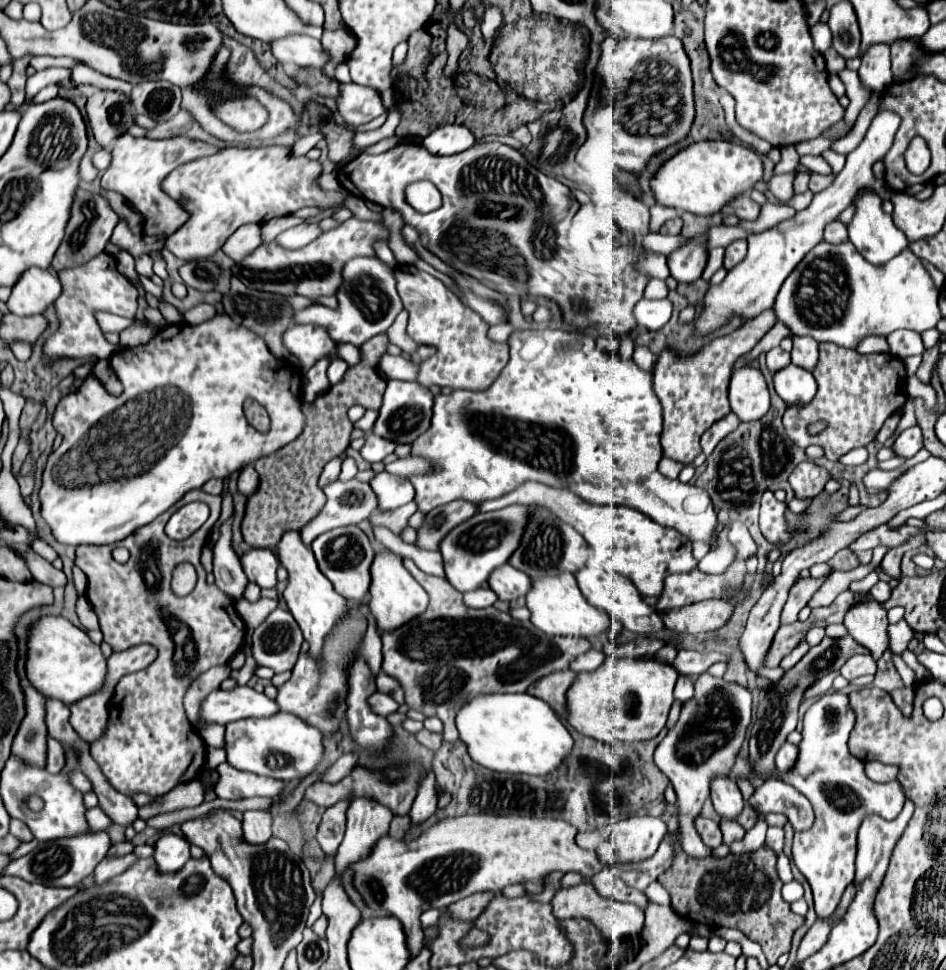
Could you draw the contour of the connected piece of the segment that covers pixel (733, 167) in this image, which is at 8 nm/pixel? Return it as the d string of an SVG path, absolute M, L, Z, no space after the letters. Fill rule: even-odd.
M702 141L674 155L650 181L656 201L664 207L690 211L694 215L716 215L730 201L754 189L764 177L764 165L758 153L730 141Z

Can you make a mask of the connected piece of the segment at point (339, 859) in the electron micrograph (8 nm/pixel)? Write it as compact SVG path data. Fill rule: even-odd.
M356 797L346 811L346 835L336 853L336 873L342 873L350 861L370 853L374 841L388 831L392 821L390 807L370 797Z

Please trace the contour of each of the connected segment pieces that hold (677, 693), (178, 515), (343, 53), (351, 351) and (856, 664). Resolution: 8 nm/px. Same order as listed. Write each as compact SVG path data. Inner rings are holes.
M678 675L678 681L676 681L676 689L674 689L674 697L680 701L680 703L686 703L690 697L694 695L694 687L692 687L692 681L686 679L686 675Z
M194 501L188 505L182 505L166 523L166 535L170 539L186 539L196 529L202 527L202 523L208 519L208 507L206 503Z
M342 27L342 29L336 29L336 31L324 31L322 43L328 49L328 53L332 53L332 57L334 57L334 61L330 65L326 65L326 69L324 69L326 75L332 77L334 64L338 64L350 56L352 49L356 46L356 40L346 27Z
M342 343L342 345L338 345L338 347L336 347L336 355L342 357L350 367L358 365L358 361L362 359L362 355L360 355L360 347L350 345L350 343Z
M854 655L840 669L840 675L848 681L862 675L874 675L874 673L876 673L876 663L872 661L870 655Z

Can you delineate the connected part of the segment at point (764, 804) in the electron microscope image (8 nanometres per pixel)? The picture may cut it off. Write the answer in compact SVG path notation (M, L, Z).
M770 777L764 781L748 803L760 813L784 813L796 833L814 825L814 811L810 801L798 789L786 785L782 777Z

